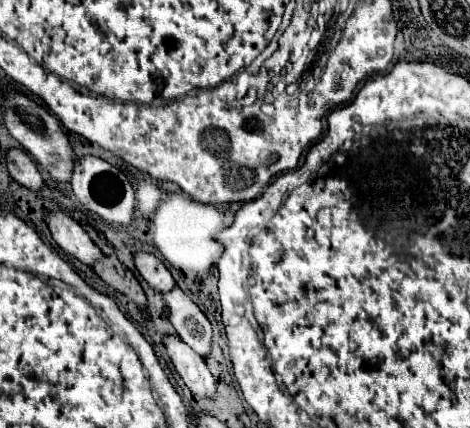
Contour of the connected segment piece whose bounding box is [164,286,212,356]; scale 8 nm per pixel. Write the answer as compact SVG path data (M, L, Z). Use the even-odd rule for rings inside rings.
M174 286L164 294L164 312L172 322L176 334L192 346L200 356L210 354L212 344L212 326L202 310L182 292L180 286Z

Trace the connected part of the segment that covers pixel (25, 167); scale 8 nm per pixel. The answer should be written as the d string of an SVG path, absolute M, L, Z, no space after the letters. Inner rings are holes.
M8 148L6 152L8 174L22 186L38 192L44 186L44 180L36 168L36 162L20 148Z

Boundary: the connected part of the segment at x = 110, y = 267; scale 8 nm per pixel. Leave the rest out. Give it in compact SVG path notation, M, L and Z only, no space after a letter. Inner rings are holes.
M104 256L102 260L92 264L94 272L110 286L114 286L116 290L120 290L122 294L128 296L128 300L144 306L146 304L146 296L142 292L140 282L136 280L136 276L114 256Z

